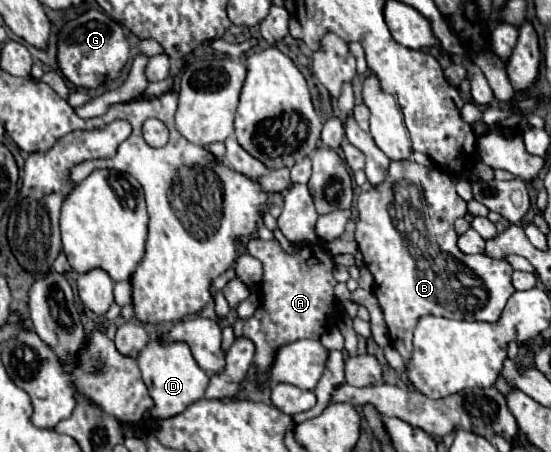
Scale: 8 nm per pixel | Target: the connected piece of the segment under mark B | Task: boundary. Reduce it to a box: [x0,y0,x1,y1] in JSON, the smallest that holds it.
[355,162,515,358]

